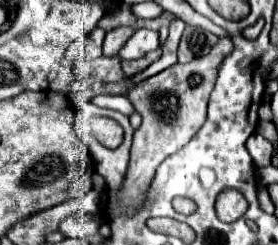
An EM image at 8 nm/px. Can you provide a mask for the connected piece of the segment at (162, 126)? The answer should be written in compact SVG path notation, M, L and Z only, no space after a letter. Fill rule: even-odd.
M219 37L219 41L213 45L213 49L205 57L193 59L187 65L175 63L173 67L161 71L159 75L153 75L129 89L127 97L133 103L133 107L141 113L143 123L133 135L131 163L129 163L123 189L115 195L123 211L143 203L145 191L155 175L155 169L161 165L161 161L167 155L179 151L203 125L207 115L209 93L217 79L217 69L221 61L231 53L231 49L233 49L233 43L227 37Z

